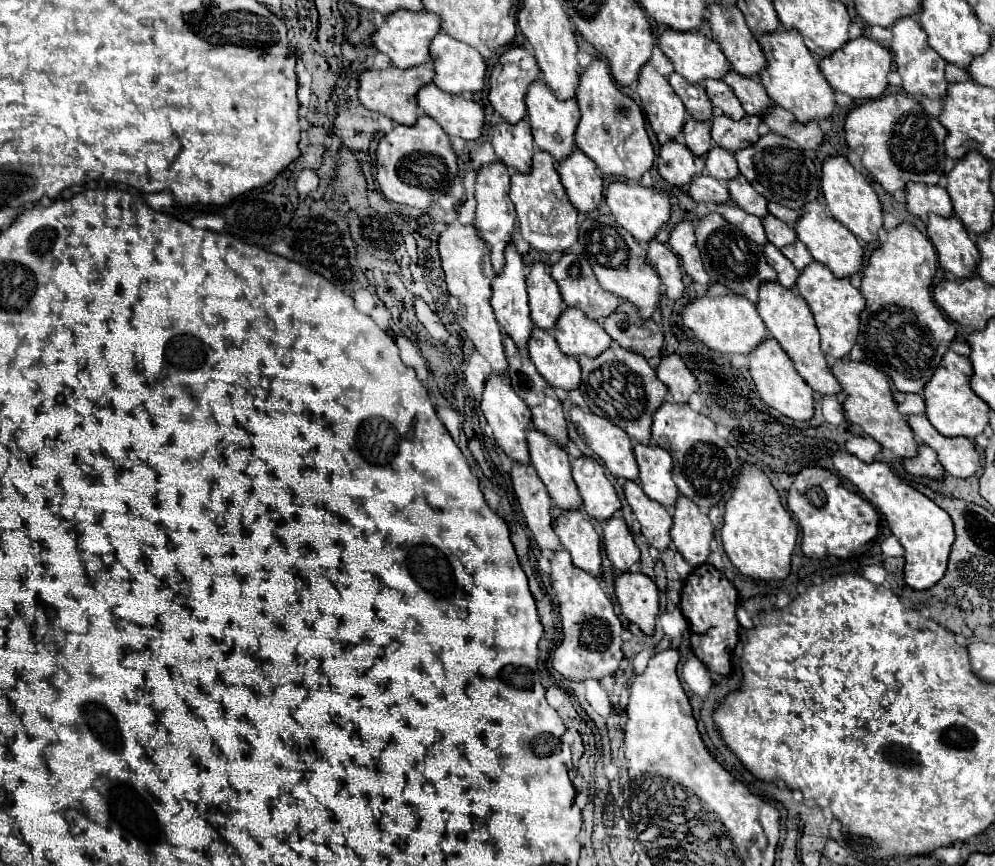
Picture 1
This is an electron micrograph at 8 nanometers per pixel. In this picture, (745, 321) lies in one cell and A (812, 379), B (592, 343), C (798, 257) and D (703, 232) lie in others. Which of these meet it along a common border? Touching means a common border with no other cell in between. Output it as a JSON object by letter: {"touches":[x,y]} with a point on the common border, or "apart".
{"A":{"touches":[761,319]},"B":"apart","C":"apart","D":{"touches":[734,292]}}

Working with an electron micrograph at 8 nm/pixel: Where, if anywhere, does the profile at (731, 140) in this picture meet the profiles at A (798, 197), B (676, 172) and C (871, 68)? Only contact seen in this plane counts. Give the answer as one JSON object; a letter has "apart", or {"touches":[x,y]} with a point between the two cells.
{"A":{"touches":[749,144]},"B":"apart","C":"apart"}

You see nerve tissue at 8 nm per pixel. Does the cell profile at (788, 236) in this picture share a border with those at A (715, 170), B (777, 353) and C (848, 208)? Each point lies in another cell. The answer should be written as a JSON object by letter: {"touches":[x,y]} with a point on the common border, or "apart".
{"A":"apart","B":"apart","C":"apart"}

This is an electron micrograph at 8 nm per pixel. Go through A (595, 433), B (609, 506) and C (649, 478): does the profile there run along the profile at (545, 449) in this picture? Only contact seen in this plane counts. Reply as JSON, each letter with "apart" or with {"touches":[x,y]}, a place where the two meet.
{"A":"apart","B":{"touches":[575,482]},"C":"apart"}

